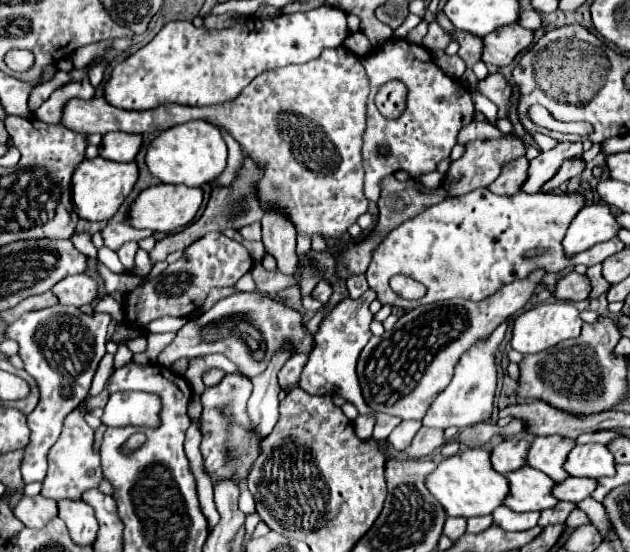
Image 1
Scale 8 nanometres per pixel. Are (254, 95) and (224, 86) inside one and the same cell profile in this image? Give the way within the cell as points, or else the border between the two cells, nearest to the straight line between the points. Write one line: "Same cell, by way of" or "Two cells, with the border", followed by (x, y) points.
Two cells, with the border (190, 106), (215, 106), (231, 102), (238, 98), (238, 95), (241, 95), (241, 92), (259, 74), (282, 67)

